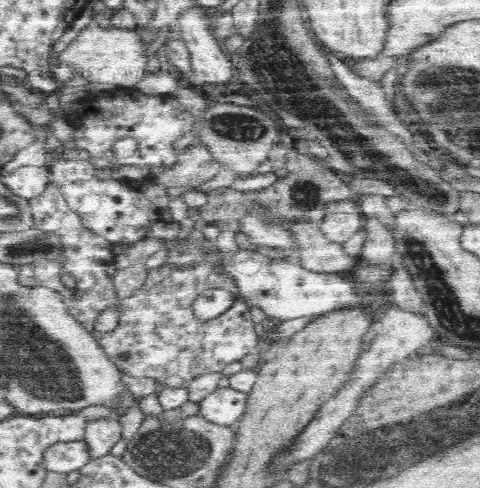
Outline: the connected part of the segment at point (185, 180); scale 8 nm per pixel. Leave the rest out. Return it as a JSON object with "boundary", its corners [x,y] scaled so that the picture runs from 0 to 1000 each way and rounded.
{"boundary":[[[410,289],[390,301],[381,316],[367,322],[367,340],[358,340],[358,344],[346,346],[346,352],[317,365],[321,377],[346,385],[385,381],[390,387],[404,387],[433,369],[442,369],[463,344],[433,301]]]}

